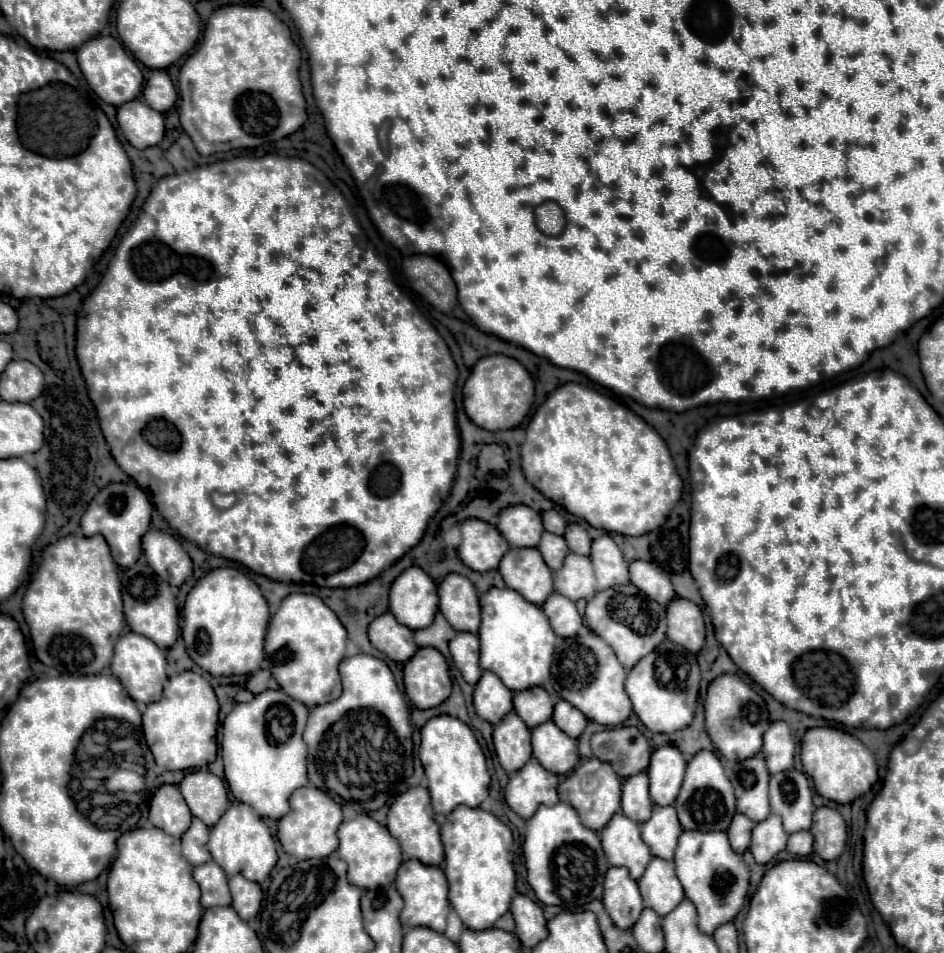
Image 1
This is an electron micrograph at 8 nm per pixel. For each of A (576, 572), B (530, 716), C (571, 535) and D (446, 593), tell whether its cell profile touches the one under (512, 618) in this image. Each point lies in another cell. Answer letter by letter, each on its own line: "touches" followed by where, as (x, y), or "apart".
A: apart
B: touches (527, 688)
C: apart
D: touches (480, 613)

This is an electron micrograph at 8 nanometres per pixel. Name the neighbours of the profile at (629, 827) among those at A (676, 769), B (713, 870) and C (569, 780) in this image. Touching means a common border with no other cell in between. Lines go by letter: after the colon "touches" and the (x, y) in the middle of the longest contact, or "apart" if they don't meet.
A: apart
B: apart
C: touches (609, 820)

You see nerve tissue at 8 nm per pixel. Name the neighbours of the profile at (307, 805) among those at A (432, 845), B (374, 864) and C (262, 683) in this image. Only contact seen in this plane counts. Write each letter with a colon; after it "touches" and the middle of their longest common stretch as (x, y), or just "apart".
A: apart
B: touches (337, 835)
C: apart

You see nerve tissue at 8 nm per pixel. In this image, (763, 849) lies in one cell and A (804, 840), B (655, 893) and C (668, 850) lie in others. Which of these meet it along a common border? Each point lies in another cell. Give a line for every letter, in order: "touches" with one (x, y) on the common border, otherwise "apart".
A: touches (786, 841)
B: apart
C: apart

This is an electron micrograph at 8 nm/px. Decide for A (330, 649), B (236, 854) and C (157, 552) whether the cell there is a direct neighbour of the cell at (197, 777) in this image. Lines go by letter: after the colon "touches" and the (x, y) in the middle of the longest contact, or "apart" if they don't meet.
A: apart
B: touches (221, 815)
C: apart

